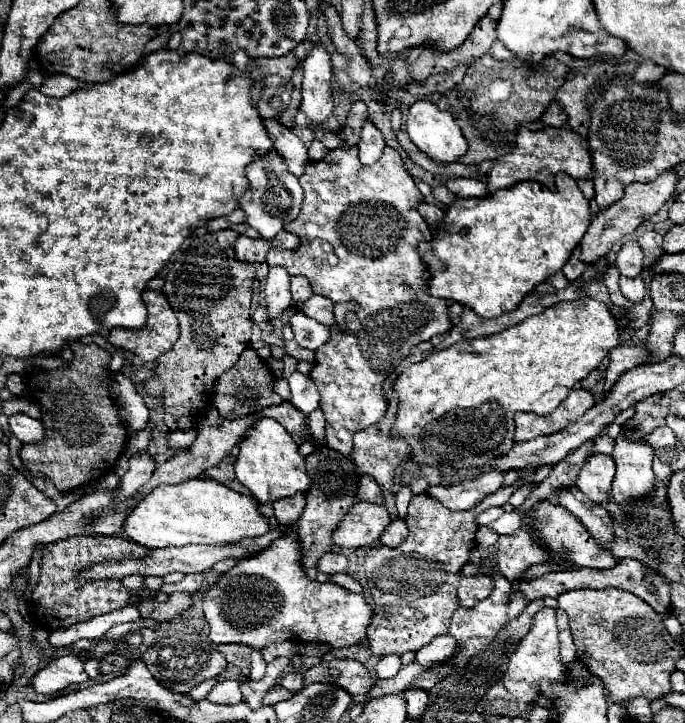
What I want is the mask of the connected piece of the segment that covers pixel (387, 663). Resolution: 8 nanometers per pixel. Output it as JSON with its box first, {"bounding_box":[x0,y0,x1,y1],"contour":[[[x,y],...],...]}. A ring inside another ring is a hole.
{"bounding_box":[375,654,403,680],"contour":[[[391,654],[391,656],[383,656],[383,658],[377,662],[377,666],[375,666],[375,676],[377,676],[379,680],[393,678],[393,676],[399,672],[401,666],[403,666],[403,664],[401,664],[399,656],[395,656],[395,654]]]}

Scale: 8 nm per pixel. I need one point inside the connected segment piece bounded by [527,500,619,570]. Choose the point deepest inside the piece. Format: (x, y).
(561, 531)

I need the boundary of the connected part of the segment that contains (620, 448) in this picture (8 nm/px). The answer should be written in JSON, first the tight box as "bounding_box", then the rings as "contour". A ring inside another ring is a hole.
{"bounding_box":[611,422,655,504],"contour":[[[627,422],[621,434],[615,438],[613,460],[617,466],[611,500],[623,504],[625,500],[641,498],[655,488],[655,474],[651,470],[653,448],[645,440],[633,440],[633,424]]]}

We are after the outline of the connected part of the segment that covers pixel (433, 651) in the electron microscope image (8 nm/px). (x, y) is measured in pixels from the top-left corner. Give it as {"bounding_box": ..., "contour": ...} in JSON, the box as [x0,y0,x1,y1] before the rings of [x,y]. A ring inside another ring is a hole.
{"bounding_box":[415,634,457,668],"contour":[[[443,634],[443,636],[437,636],[431,644],[423,646],[423,648],[417,652],[415,660],[417,660],[417,664],[421,664],[421,666],[435,668],[435,666],[445,664],[445,660],[449,660],[455,650],[457,650],[455,640],[449,638],[449,634]]]}

